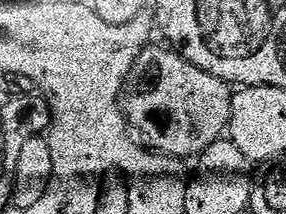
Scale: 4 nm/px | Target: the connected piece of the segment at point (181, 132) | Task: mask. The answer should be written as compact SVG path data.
M149 43L141 50L128 75L122 96L122 111L128 127L139 143L161 156L199 157L229 131L232 118L230 85L194 66L175 47L156 43Z

